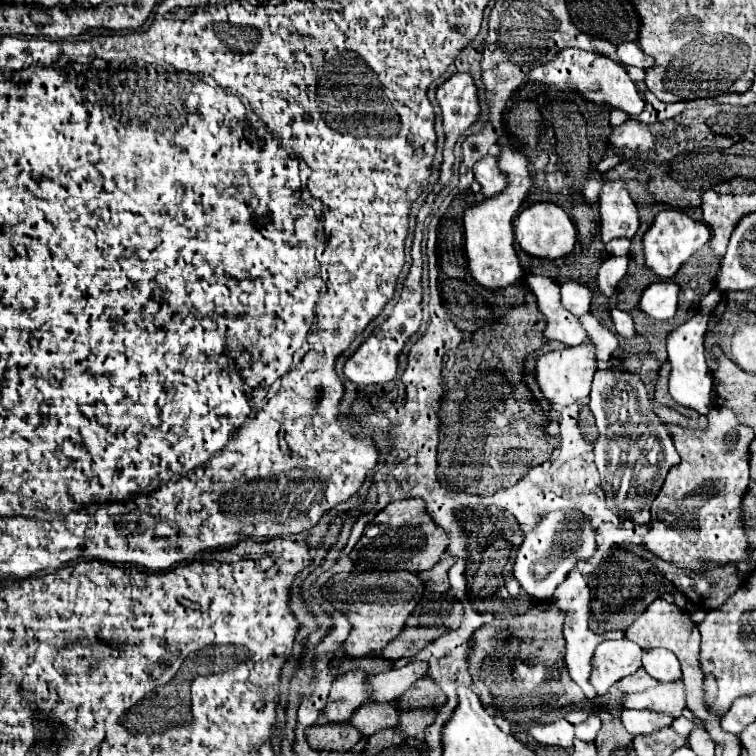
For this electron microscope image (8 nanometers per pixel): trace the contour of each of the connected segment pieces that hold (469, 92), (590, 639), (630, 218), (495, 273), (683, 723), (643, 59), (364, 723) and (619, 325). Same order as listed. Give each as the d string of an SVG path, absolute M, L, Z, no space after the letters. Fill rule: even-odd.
M454 74L450 76L436 92L438 104L444 116L444 132L446 132L446 148L444 148L444 164L438 186L444 188L452 176L454 164L454 144L458 138L480 120L480 104L478 104L478 88L470 74Z
M574 568L568 578L556 588L554 592L554 604L564 610L566 614L566 622L564 622L564 638L566 638L566 664L568 664L568 672L572 676L572 680L584 690L586 700L598 704L598 694L594 690L594 686L590 686L590 672L592 672L592 656L594 650L600 642L607 640L617 640L625 637L624 632L612 631L598 635L594 634L588 628L588 616L590 616L590 590L588 590L588 582L584 580L584 576L578 572L578 568Z
M606 182L600 196L602 242L612 238L632 238L640 226L638 208L630 198L624 182Z
M502 148L498 156L500 168L508 174L508 190L500 198L490 198L482 204L470 206L464 212L464 252L468 258L468 268L478 284L484 288L506 288L522 278L522 268L518 254L514 250L514 218L520 214L520 206L530 194L532 174L528 168L528 158L522 152L512 152Z
M682 716L682 718L676 718L674 724L672 724L672 728L674 728L678 734L688 734L694 726L704 728L704 722L702 722L700 718L696 718L696 716L694 716L694 718L684 718L684 716Z
M632 42L620 44L618 46L618 56L624 64L630 64L630 66L636 66L636 68L642 68L642 70L650 70L654 66L654 58L644 54L640 50L640 46L632 44Z
M370 702L362 706L352 718L352 726L356 726L364 736L372 736L378 730L394 728L400 722L398 716L398 702Z
M612 308L612 320L614 320L614 326L616 326L616 332L624 338L632 338L636 336L636 330L634 330L634 322L632 322L632 316L620 308Z

